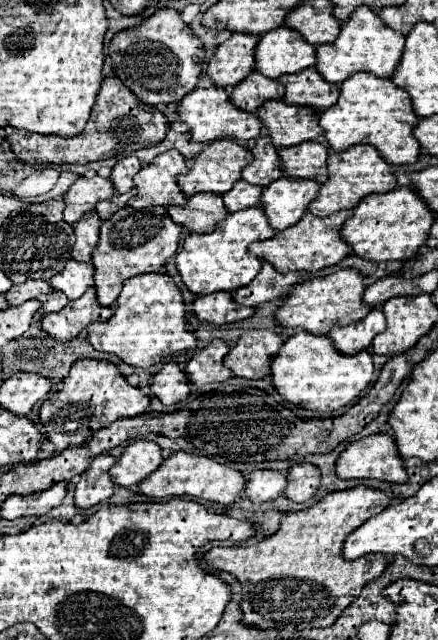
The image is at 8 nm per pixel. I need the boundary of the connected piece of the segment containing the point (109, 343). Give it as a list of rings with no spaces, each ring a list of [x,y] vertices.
[[[145,273],[125,281],[113,317],[105,323],[91,323],[87,341],[97,351],[113,353],[123,363],[145,369],[177,351],[197,349],[197,339],[185,331],[185,325],[185,305],[175,281],[163,273]]]

